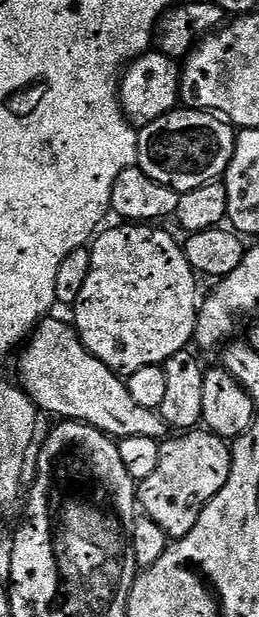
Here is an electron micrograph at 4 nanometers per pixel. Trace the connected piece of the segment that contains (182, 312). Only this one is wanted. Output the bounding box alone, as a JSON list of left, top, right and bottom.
[72,223,200,375]

